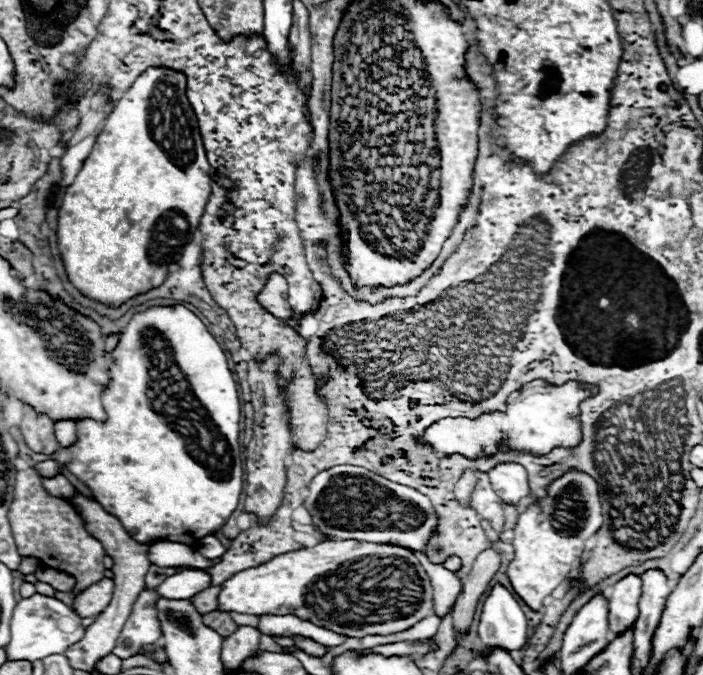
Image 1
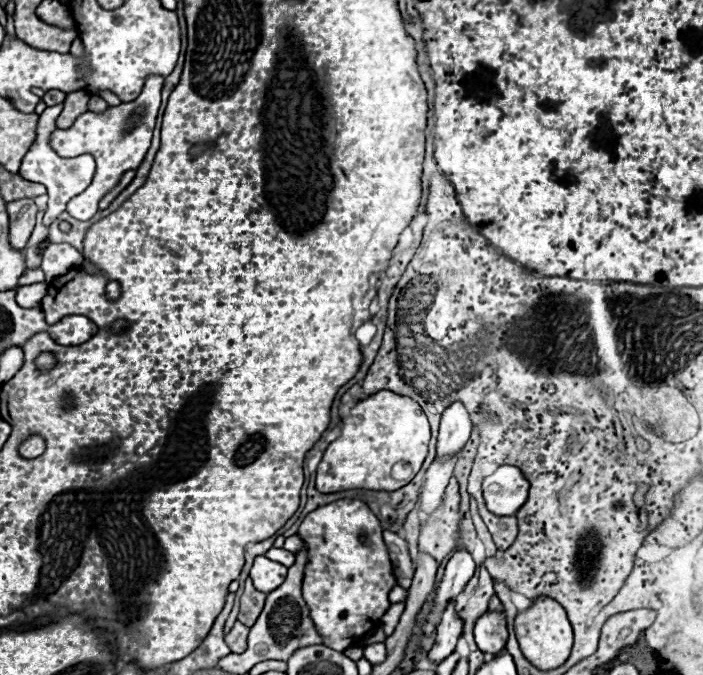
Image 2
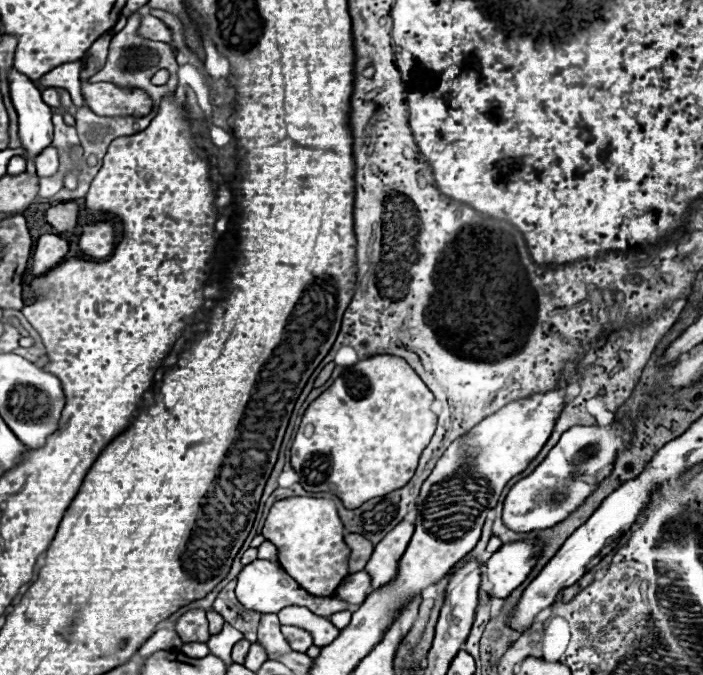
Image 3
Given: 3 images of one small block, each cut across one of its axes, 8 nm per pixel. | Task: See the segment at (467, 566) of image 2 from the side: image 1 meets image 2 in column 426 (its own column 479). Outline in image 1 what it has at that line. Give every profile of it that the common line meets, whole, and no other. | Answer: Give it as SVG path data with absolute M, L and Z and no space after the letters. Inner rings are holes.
M494 584L482 602L478 622L482 650L486 652L494 646L504 648L508 652L520 650L528 638L526 628L528 622L520 604L502 584Z

